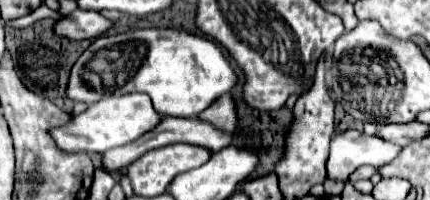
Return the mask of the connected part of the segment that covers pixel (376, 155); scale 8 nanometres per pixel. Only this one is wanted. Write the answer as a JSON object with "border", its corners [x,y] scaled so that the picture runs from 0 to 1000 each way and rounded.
{"border":[[[830,645],[788,655],[770,695],[760,875],[798,905],[840,825],[886,835],[914,805],[928,775],[928,755],[933,755],[928,725],[900,715],[872,675],[863,685]]]}

